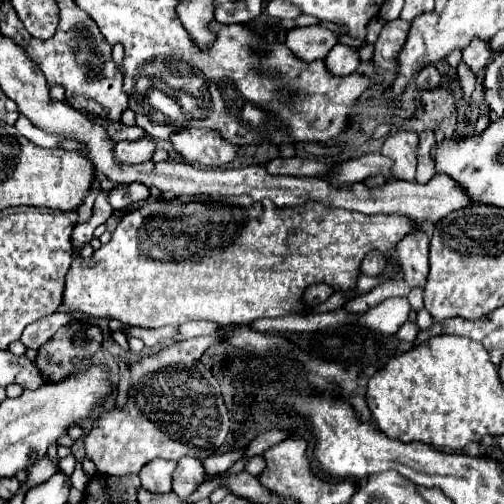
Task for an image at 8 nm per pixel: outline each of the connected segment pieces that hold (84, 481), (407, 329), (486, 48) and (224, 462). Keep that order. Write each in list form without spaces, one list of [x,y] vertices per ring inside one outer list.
[[[80,461],[76,462],[75,470],[70,476],[70,481],[72,487],[76,489],[86,489],[88,486],[89,478],[85,475],[82,469],[82,463]]]
[[[406,322],[397,332],[397,338],[408,342],[413,342],[420,331],[415,323]]]
[[[475,37],[465,49],[463,49],[463,61],[477,73],[481,71],[489,61],[491,61],[491,43],[489,41],[481,41],[479,37]]]
[[[237,449],[237,451],[229,451],[223,455],[209,455],[205,457],[201,463],[205,465],[207,473],[219,473],[219,471],[227,471],[233,463],[237,463],[241,457],[245,455],[245,449]]]

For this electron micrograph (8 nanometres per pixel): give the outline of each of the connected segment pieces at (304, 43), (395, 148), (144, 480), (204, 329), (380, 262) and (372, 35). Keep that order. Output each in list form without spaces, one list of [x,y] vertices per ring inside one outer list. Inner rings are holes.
[[[323,25],[295,27],[287,35],[287,47],[307,63],[315,59],[325,59],[337,43],[339,35]]]
[[[397,131],[395,135],[385,139],[385,143],[381,147],[381,155],[395,161],[393,173],[397,179],[405,179],[405,181],[415,179],[417,141],[419,141],[419,137],[413,131]]]
[[[157,459],[157,461],[149,461],[149,465],[145,465],[145,469],[141,469],[139,479],[141,485],[151,491],[151,493],[169,493],[171,491],[171,475],[175,471],[173,461],[165,461],[165,459]]]
[[[189,321],[189,323],[183,323],[177,327],[175,341],[185,341],[191,337],[199,337],[199,335],[209,335],[209,333],[215,333],[217,329],[219,329],[219,325],[211,323],[211,321]]]
[[[371,251],[371,253],[365,257],[363,265],[361,265],[361,273],[363,273],[363,275],[377,275],[377,273],[381,273],[383,269],[385,269],[385,259],[383,259],[381,253],[377,253],[377,251]]]
[[[375,17],[369,21],[367,25],[366,40],[370,44],[374,44],[377,41],[384,24],[385,21],[381,19],[381,17]]]

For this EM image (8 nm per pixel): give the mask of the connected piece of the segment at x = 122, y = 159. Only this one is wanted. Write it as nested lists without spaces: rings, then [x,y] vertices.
[[[141,137],[137,141],[119,141],[115,143],[115,159],[119,163],[143,163],[149,161],[155,153],[155,141],[151,137]]]

